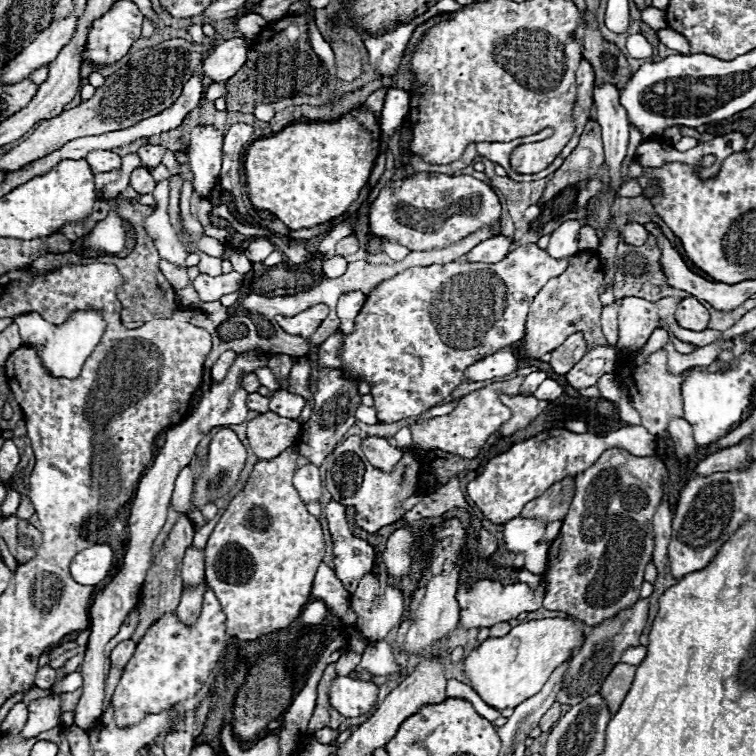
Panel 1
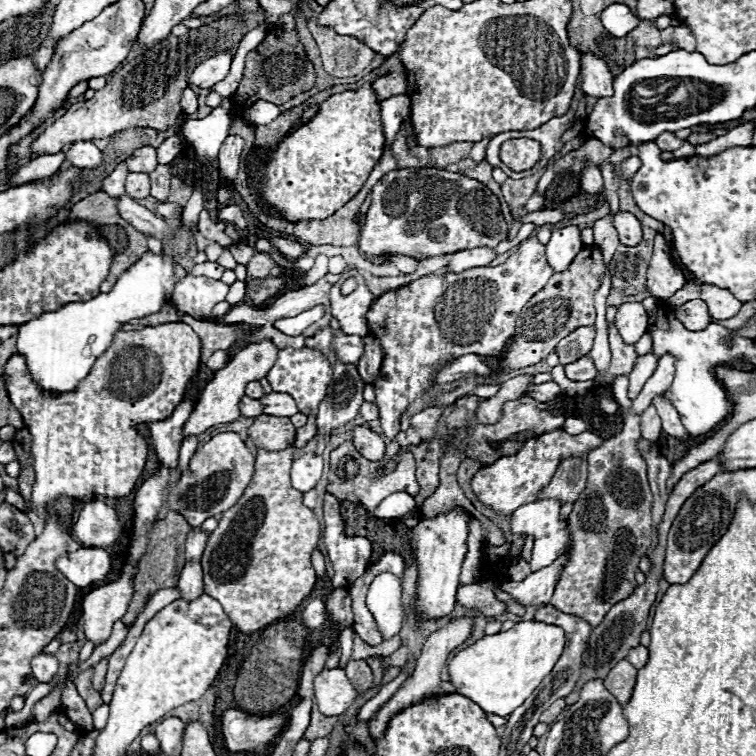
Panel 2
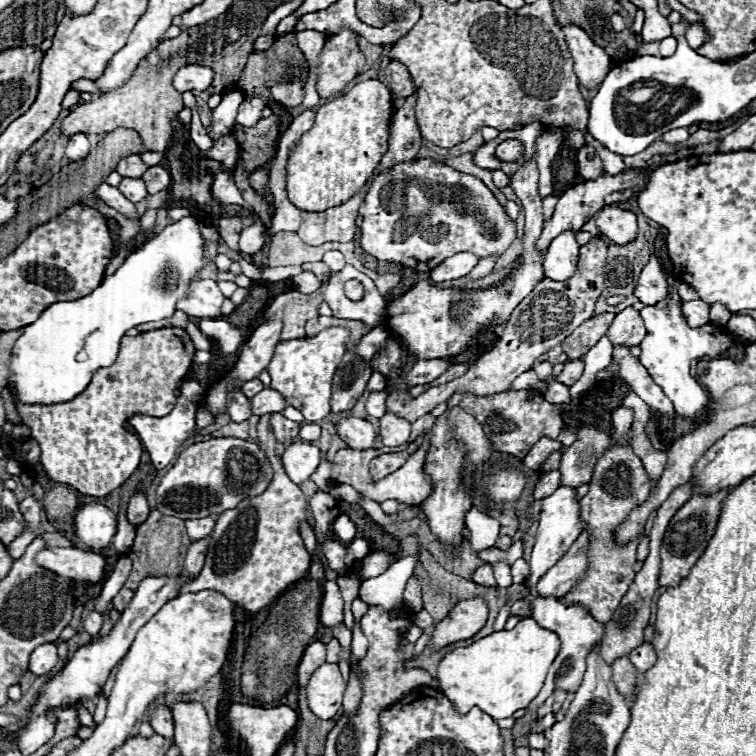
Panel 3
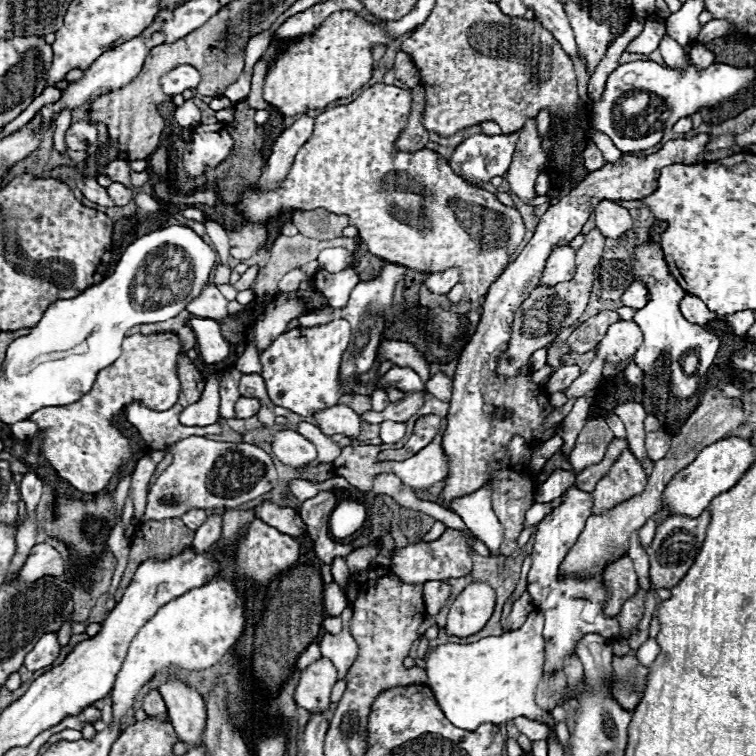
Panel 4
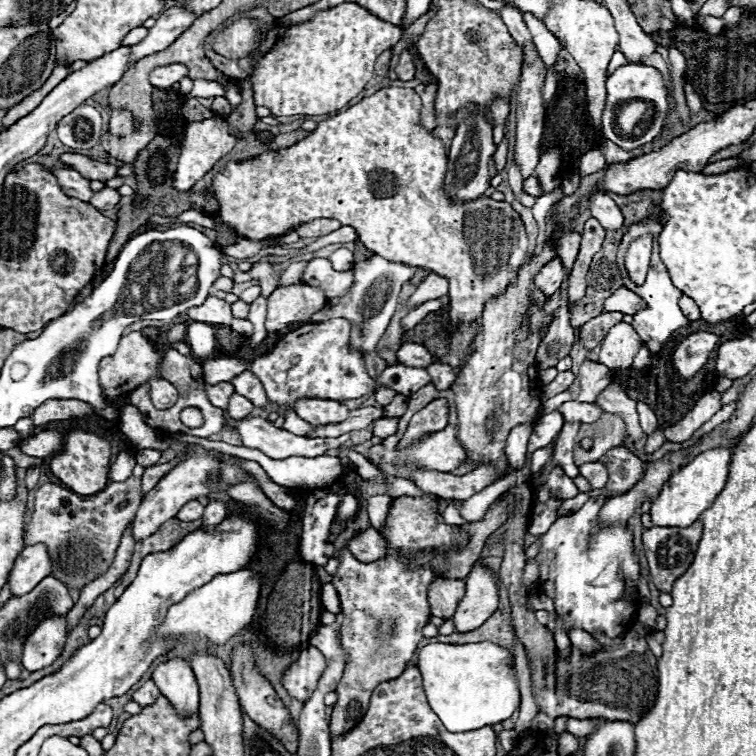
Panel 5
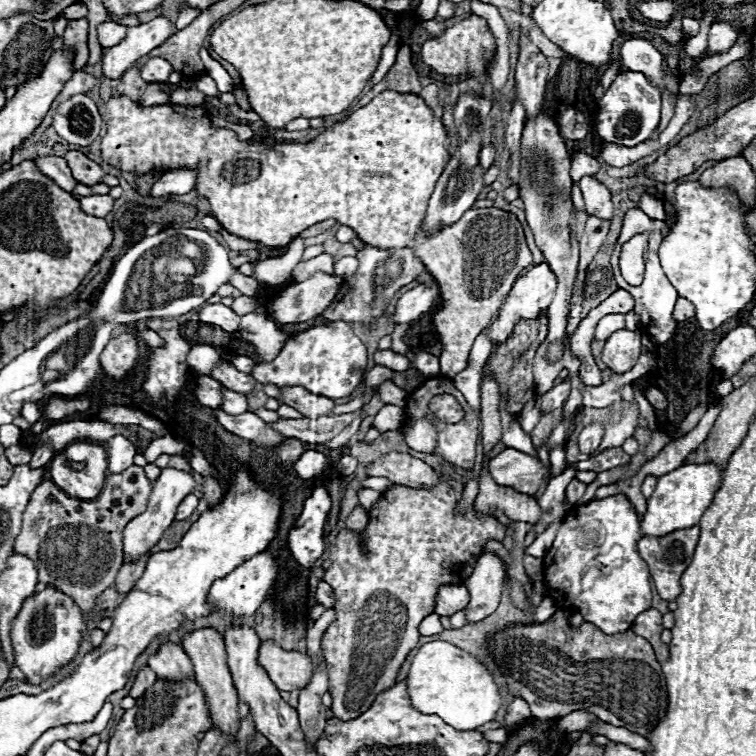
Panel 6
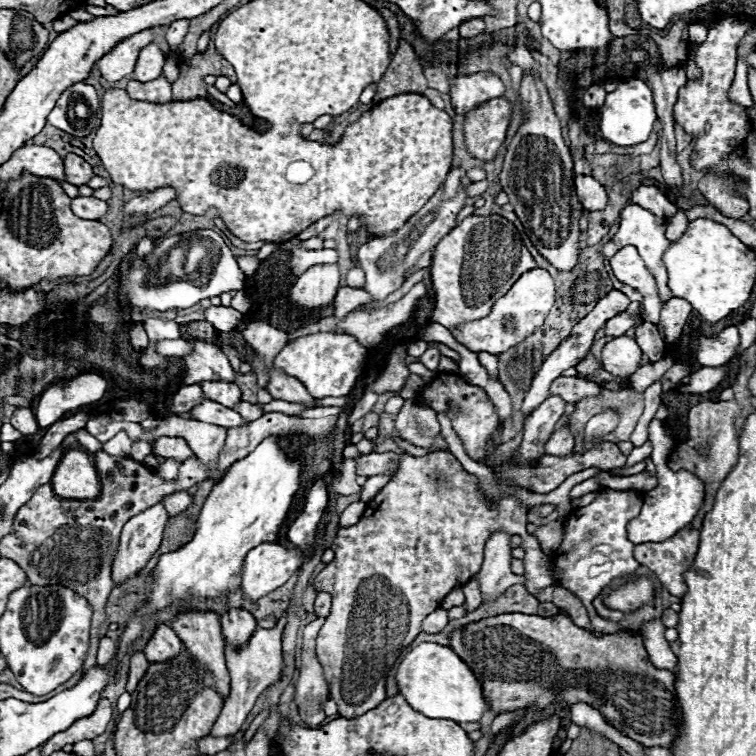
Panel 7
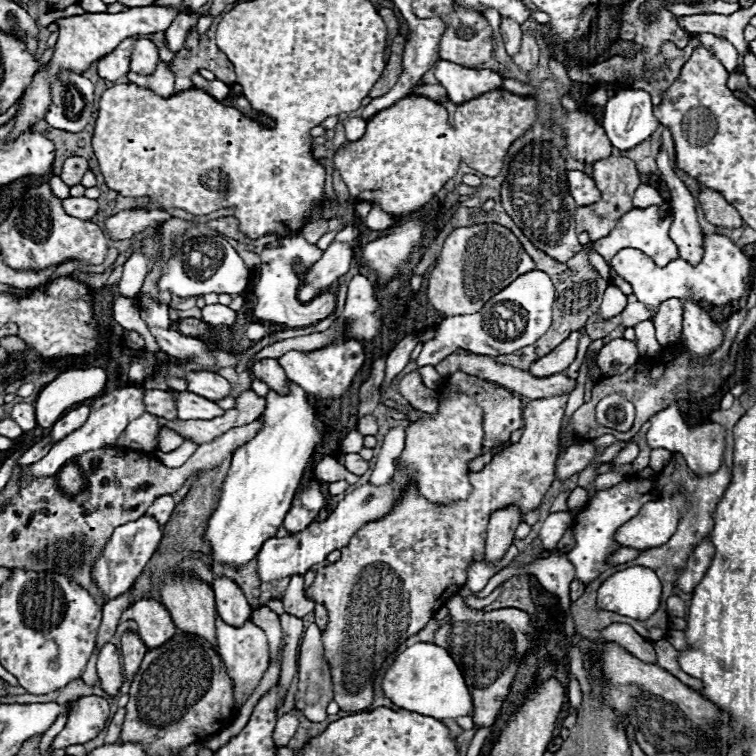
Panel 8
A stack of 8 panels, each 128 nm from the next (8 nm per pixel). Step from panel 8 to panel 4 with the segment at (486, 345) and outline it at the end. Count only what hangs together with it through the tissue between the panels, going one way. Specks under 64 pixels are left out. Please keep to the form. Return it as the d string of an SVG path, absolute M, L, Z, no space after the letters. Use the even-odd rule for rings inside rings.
M556 246L548 256L542 274L542 284L554 286L560 282L568 282L574 278L574 270L576 270L576 250L572 246ZM380 340L378 358L390 360L390 362L394 362L396 366L410 366L410 368L414 368L424 382L428 382L428 378L430 378L430 368L428 368L426 360L424 360L424 358L420 356L420 352L418 352L412 344L408 344L408 342Z

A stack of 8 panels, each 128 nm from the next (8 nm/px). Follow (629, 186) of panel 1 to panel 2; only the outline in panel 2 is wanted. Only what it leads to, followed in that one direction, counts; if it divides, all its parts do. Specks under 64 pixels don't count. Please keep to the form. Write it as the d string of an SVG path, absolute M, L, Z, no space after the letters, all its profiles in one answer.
M543 209L540 211L528 213L526 216L514 216L515 221L522 223L534 223L536 226L542 226L546 223L556 224L564 218L562 209Z

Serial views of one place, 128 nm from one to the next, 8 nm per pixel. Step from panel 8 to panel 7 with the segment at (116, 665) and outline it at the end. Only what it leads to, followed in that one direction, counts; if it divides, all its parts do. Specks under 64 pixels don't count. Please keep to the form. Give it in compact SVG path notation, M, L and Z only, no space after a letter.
M104 636L98 646L98 664L104 666L106 662L110 662L114 658L114 652L116 652L116 644L108 636Z

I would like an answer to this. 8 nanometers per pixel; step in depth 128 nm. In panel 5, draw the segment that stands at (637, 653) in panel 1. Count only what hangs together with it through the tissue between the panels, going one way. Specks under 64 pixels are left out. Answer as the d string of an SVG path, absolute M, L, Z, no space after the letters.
M652 632L648 638L648 648L654 656L660 656L662 654L662 640L664 640L664 634L662 632Z

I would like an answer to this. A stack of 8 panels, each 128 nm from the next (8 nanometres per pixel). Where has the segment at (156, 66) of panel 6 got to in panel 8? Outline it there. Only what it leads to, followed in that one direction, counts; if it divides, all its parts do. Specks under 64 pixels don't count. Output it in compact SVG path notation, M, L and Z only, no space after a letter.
M136 40L130 70L140 76L150 76L156 70L158 62L160 62L160 58L158 58L156 44L150 40Z

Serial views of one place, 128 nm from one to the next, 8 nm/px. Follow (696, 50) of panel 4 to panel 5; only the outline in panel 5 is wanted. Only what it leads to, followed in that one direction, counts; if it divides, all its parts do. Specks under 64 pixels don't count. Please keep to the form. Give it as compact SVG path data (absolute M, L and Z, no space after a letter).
M686 83L684 86L684 93L688 108L692 114L698 114L702 110L702 100L700 96L695 92L693 86L690 83Z

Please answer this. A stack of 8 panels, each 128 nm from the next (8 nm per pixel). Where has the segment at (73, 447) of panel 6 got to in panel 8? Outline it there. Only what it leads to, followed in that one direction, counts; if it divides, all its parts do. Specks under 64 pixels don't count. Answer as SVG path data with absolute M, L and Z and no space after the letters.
M68 462L66 466L62 466L60 472L56 474L56 482L58 482L58 488L68 496L76 496L86 488L86 480L76 462Z

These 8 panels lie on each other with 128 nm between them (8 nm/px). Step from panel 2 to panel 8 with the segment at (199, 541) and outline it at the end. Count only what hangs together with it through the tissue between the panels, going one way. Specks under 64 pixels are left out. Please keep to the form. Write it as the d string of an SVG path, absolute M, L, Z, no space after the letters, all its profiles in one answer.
M160 496L150 506L148 514L154 514L154 518L158 520L158 524L166 524L170 520L170 514L174 512L174 508L176 508L176 502L174 502L172 496Z

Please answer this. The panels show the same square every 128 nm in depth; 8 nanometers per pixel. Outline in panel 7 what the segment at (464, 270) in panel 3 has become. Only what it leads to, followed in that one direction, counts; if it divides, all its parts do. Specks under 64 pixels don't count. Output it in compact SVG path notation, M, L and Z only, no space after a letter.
M418 282L418 284L414 284L414 288L404 298L400 298L398 302L394 302L386 308L372 308L372 310L358 308L358 310L350 312L342 320L342 324L338 326L336 332L352 334L358 338L358 342L362 346L372 348L372 346L382 342L382 336L388 330L408 322L418 300L424 296L426 296L426 286L422 282Z

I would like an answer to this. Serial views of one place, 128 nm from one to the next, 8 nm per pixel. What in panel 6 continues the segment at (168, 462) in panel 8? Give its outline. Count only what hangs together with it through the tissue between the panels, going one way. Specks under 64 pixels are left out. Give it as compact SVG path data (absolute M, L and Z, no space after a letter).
M164 468L160 478L154 482L152 494L148 498L148 506L142 514L138 514L136 518L132 518L128 522L128 526L124 528L124 562L134 562L138 560L138 556L142 556L144 552L150 550L150 546L158 544L158 538L162 536L162 532L172 524L174 514L180 506L180 502L196 488L196 478L192 472L186 470L176 470L176 468Z

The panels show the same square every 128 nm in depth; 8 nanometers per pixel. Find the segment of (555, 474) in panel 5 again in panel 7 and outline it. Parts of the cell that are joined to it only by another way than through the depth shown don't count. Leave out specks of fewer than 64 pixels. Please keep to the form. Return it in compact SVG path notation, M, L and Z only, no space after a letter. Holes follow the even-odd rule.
M564 426L562 430L554 432L550 436L550 440L544 444L544 452L550 454L550 456L564 456L564 454L570 454L574 448L574 436L570 434L568 426ZM588 478L588 480L584 480L584 482L580 482L580 484L576 484L576 486L572 488L570 498L580 498L580 496L584 496L584 494L596 490L596 488L600 488L598 482L596 482L596 478Z

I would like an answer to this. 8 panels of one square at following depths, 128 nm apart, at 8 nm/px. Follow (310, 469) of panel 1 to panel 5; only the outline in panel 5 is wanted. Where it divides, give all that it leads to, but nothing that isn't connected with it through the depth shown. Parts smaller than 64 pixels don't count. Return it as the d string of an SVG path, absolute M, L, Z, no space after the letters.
M264 418L238 420L236 430L240 432L244 446L258 448L274 460L284 460L290 456L302 456L302 458L322 456L326 450L340 448L348 440L348 434L342 434L338 438L296 436L284 428L276 428L272 422Z

